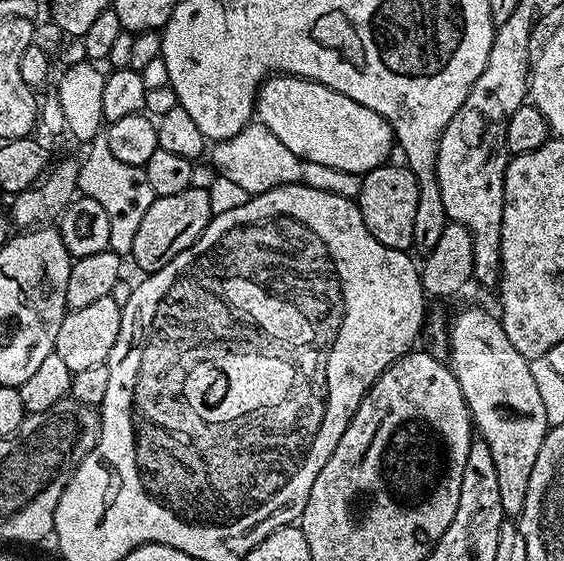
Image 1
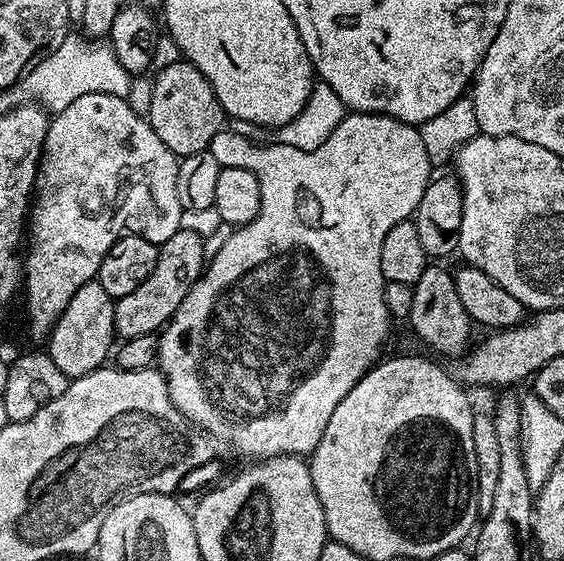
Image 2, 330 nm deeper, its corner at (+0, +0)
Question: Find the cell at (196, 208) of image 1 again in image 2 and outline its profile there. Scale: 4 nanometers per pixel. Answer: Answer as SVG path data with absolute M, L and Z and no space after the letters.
M181 228L162 241L156 253L154 270L148 275L146 282L115 301L114 326L117 337L129 340L151 336L159 333L171 320L178 306L182 306L186 294L190 294L194 282L204 273L206 252L204 256L204 240L200 235L199 231L191 232Z

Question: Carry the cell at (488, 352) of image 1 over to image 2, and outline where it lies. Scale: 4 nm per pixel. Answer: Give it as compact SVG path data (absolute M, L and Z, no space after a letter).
M430 266L422 270L422 278L412 285L412 305L407 323L412 324L416 336L424 344L429 344L444 356L460 358L469 351L468 339L472 336L474 325L466 314L466 306L462 306L456 289L456 277L444 268Z

